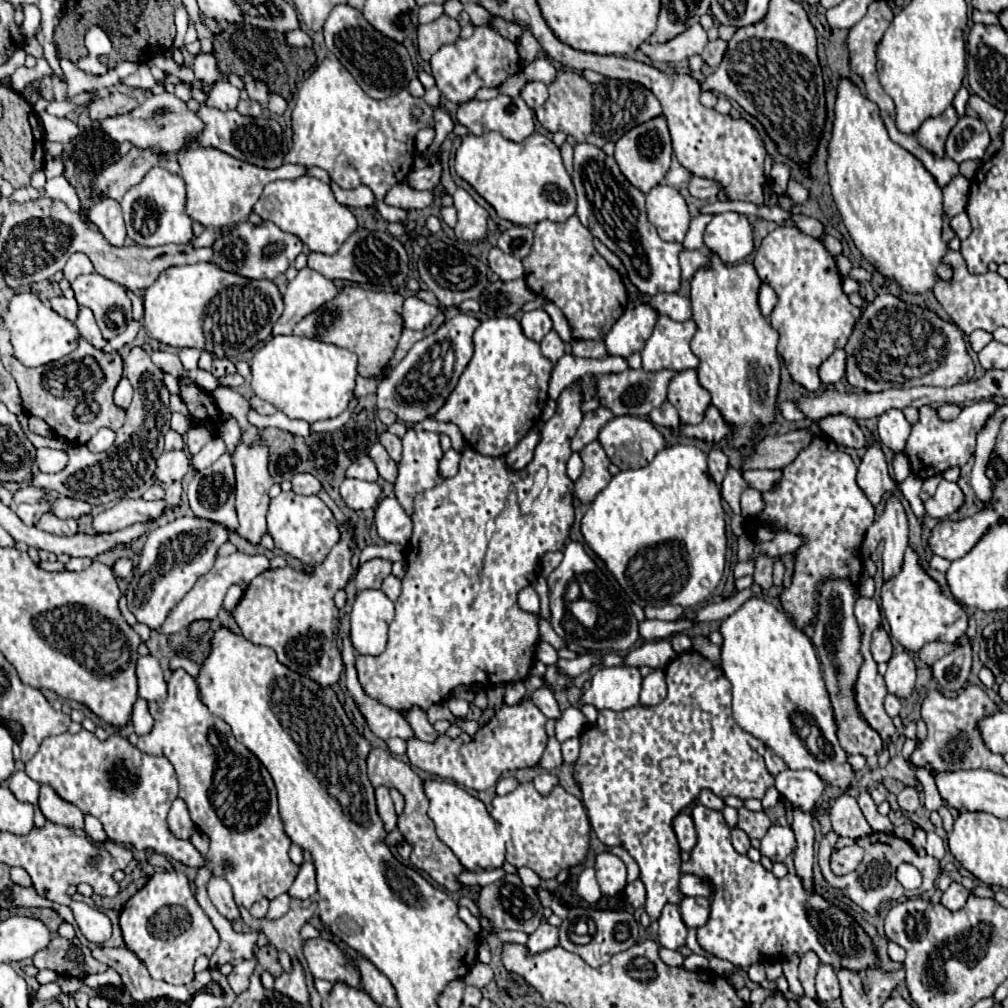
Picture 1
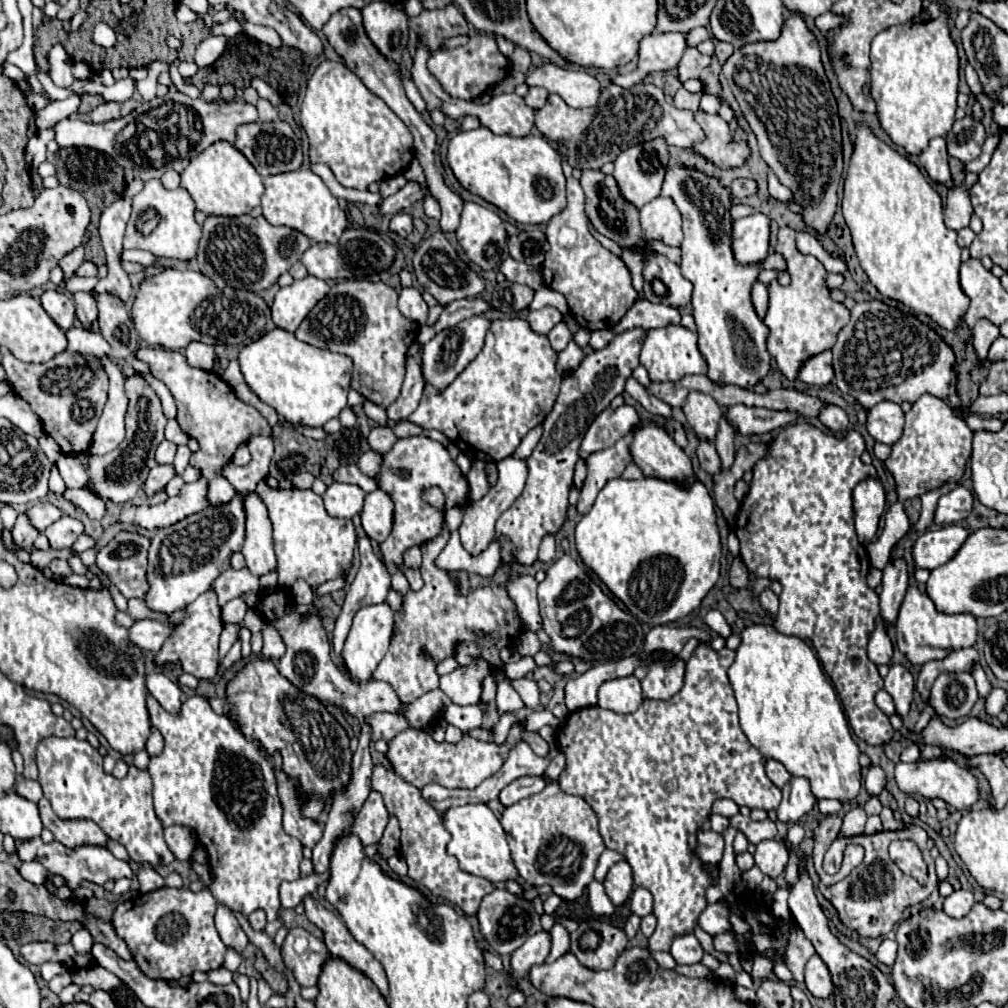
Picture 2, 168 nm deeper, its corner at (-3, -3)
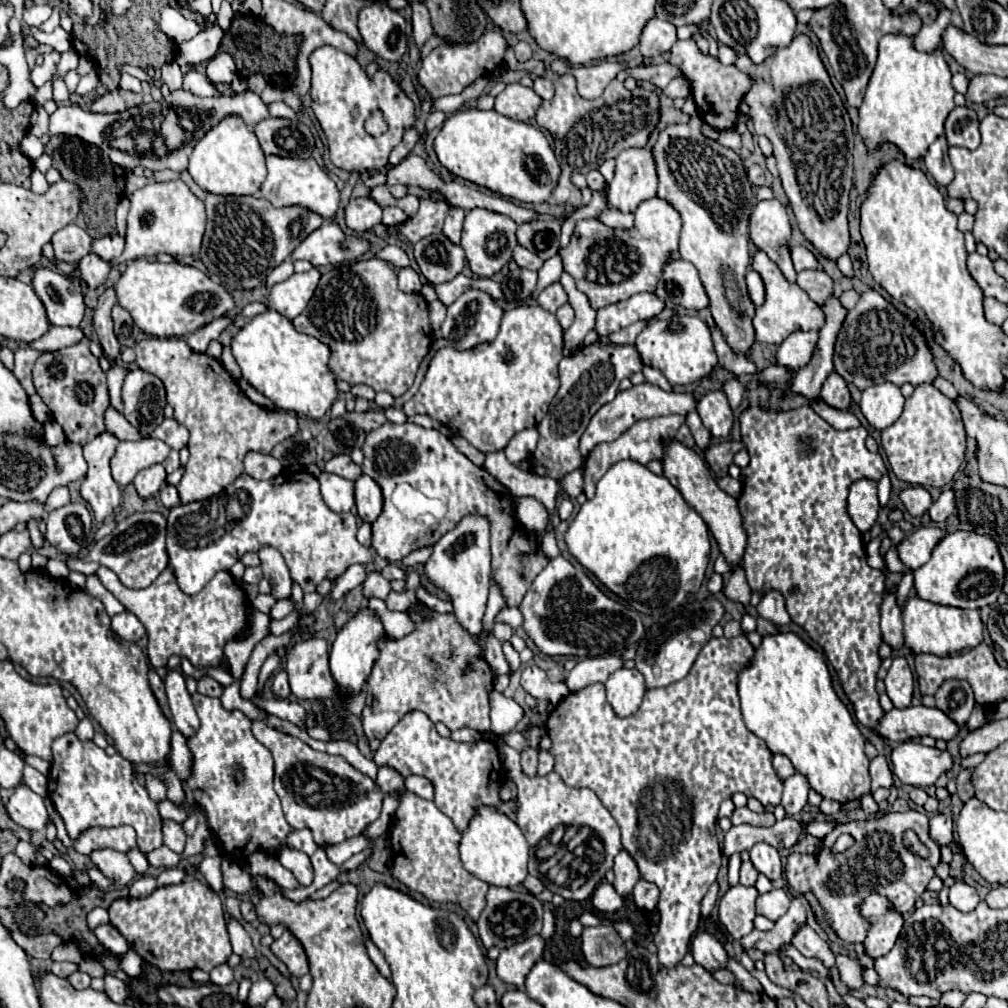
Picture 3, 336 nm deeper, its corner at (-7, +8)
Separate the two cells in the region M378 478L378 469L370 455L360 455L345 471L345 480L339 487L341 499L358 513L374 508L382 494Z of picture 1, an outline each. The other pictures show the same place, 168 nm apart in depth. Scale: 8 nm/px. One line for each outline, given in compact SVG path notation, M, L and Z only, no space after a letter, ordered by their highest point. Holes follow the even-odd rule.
M360 455L345 471L345 478L355 478L360 481L377 482L378 469L370 459L370 455Z
M345 478L340 484L339 494L348 508L359 513L376 506L378 500L381 499L382 489L377 482Z

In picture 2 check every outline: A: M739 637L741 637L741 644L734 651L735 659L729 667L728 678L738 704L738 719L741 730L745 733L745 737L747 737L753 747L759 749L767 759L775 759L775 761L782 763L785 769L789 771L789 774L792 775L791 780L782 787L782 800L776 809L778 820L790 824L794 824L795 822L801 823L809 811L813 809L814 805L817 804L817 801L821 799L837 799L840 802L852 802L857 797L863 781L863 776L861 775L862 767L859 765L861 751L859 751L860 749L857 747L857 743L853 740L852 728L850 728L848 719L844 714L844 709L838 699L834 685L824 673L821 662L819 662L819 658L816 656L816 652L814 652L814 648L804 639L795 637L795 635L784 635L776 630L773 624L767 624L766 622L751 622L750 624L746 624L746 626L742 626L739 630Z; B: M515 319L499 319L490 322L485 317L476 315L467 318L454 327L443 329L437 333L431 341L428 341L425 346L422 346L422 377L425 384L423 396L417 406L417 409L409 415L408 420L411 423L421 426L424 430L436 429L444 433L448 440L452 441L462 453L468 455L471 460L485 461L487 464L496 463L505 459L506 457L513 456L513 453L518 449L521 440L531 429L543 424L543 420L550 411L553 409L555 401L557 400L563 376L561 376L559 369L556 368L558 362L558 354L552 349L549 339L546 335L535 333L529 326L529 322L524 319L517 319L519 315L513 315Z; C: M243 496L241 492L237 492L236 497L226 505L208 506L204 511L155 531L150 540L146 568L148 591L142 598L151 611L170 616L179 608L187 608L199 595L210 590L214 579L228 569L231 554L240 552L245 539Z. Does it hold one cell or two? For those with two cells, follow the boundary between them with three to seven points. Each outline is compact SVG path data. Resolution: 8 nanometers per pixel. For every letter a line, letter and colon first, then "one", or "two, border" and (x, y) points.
A: two, border (792, 776), (804, 776), (809, 782), (810, 790), (818, 799)
B: two, border (490, 322), (482, 347), (478, 353), (443, 390), (438, 391), (431, 385), (425, 385)
C: one

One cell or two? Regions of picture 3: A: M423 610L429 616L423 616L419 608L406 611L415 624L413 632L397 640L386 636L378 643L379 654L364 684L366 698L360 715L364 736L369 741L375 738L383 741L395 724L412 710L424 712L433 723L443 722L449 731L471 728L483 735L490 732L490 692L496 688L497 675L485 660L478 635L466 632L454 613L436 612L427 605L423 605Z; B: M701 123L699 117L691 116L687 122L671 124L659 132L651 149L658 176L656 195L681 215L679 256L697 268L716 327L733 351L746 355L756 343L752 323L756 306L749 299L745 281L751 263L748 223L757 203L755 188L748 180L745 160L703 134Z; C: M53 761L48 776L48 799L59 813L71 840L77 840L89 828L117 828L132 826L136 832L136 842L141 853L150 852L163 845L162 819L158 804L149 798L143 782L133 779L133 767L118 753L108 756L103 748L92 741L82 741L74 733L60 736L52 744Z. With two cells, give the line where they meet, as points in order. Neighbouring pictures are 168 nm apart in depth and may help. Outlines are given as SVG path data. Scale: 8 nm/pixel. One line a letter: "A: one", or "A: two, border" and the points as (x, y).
A: one
B: one
C: one

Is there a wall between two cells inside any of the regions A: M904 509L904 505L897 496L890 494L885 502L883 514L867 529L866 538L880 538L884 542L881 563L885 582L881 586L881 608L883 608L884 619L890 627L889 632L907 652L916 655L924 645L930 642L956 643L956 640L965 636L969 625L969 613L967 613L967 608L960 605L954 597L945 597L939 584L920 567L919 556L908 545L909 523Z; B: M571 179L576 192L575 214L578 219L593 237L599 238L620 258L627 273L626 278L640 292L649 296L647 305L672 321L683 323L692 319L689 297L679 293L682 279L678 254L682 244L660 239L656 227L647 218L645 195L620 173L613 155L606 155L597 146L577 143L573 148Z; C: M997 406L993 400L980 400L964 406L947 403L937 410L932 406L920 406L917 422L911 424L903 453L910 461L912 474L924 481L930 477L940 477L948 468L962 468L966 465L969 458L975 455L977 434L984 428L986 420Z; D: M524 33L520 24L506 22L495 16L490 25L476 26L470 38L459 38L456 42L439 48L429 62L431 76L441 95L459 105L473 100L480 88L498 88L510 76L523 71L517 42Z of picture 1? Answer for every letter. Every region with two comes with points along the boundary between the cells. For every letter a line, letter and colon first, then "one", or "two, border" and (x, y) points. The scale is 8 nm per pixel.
A: two, border (908, 546), (903, 555), (903, 563), (899, 571), (895, 576), (885, 581)
B: two, border (678, 292), (660, 292), (649, 297)
C: two, border (964, 406), (953, 419), (948, 420), (942, 420), (937, 415), (937, 410)
D: two, border (490, 25), (503, 37), (516, 43)

